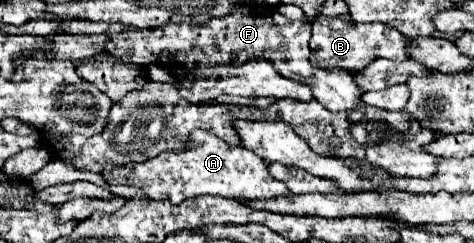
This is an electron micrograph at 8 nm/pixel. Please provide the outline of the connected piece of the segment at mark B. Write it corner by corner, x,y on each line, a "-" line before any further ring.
318,16
312,20
312,38
310,38
310,62
322,68
338,68
346,72
360,72
372,60
388,58
388,60
408,60
406,54
408,38
404,38
398,30
392,30
384,24
348,24
342,18
326,18

